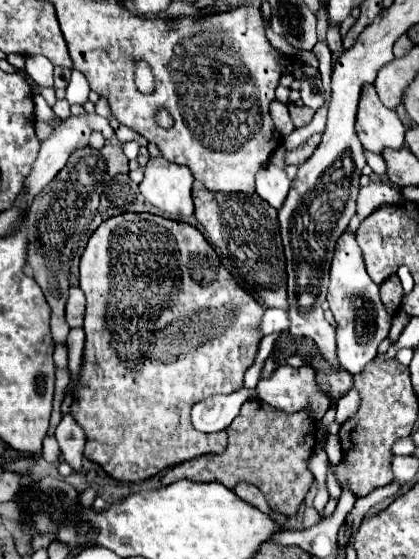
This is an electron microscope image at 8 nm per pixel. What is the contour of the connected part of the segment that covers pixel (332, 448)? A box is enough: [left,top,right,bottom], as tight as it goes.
[325,423,343,465]

